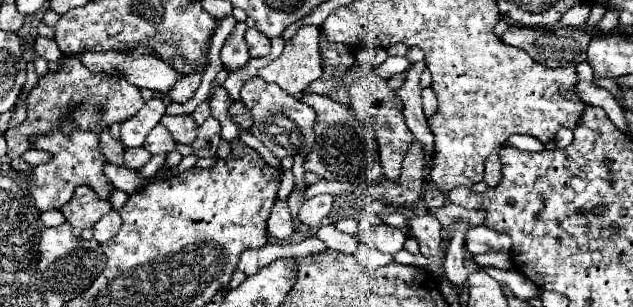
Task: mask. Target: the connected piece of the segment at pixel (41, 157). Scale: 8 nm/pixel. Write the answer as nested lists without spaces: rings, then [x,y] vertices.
[[[30,148],[30,150],[26,150],[26,152],[22,154],[22,158],[24,158],[28,164],[38,166],[38,164],[50,162],[50,160],[52,160],[52,154],[50,154],[50,152],[44,152],[44,150],[34,150],[34,148]]]

